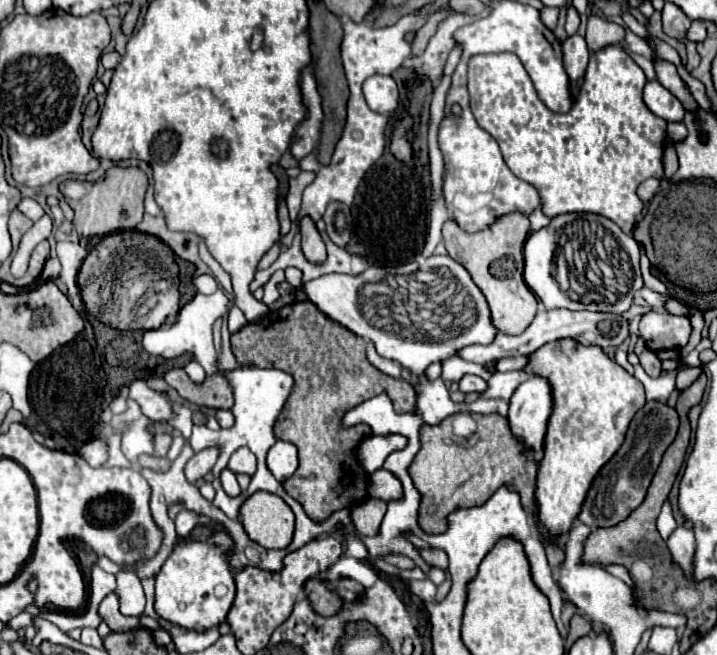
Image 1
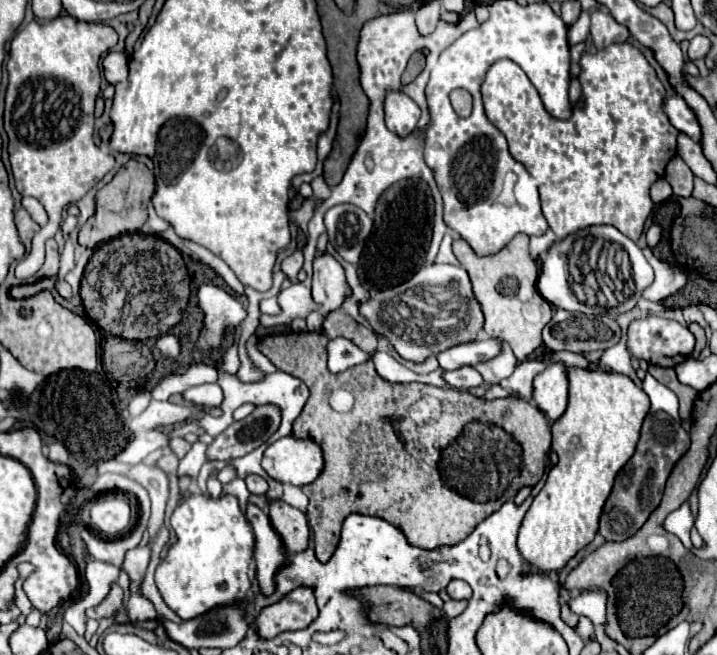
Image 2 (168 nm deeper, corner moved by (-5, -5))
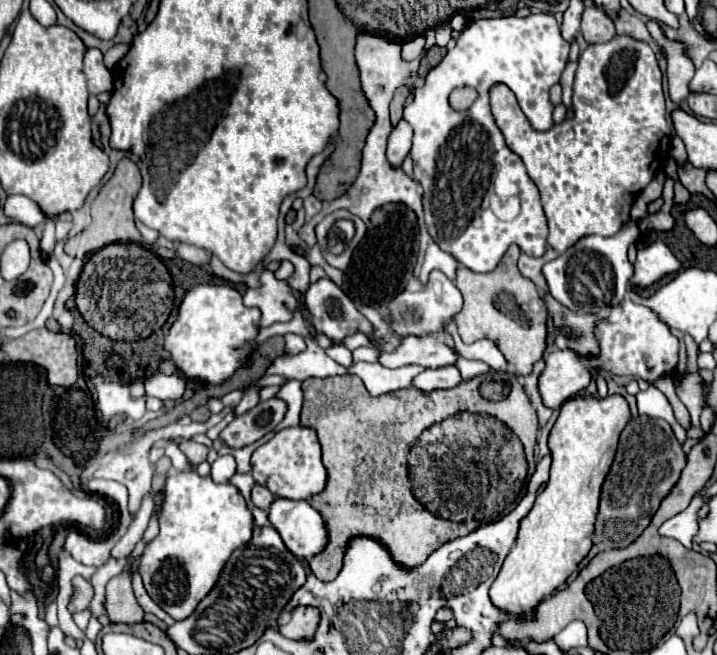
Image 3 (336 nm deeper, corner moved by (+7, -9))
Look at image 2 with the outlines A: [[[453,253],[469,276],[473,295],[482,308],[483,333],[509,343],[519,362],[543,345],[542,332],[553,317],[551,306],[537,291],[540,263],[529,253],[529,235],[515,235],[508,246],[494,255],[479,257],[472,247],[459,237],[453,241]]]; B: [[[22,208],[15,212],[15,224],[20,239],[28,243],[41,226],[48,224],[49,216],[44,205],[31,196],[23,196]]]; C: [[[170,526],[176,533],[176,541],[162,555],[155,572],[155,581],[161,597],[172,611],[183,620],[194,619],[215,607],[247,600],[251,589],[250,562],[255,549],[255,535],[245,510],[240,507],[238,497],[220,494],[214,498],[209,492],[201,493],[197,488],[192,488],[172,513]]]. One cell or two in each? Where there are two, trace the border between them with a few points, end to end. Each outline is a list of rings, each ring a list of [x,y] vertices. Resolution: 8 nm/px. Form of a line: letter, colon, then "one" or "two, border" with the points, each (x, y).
A: one
B: two, border (22, 208), (32, 217), (41, 225)
C: one

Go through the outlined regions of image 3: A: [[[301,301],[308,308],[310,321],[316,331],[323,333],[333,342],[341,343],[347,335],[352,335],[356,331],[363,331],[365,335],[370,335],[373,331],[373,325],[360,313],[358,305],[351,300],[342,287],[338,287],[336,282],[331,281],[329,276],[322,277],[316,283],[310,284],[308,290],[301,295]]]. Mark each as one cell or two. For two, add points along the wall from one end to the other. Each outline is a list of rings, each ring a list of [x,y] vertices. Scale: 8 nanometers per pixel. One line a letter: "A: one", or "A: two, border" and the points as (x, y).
A: one

